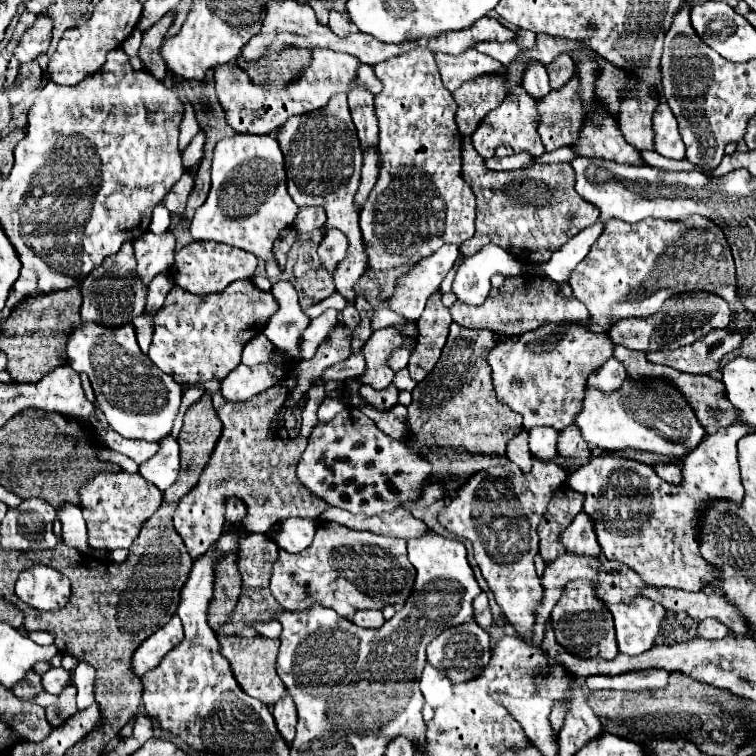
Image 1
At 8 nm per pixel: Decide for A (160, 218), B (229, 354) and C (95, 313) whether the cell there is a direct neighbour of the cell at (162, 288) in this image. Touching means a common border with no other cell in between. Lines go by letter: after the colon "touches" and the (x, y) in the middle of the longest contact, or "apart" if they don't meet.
A: apart
B: touches (163, 301)
C: touches (146, 297)

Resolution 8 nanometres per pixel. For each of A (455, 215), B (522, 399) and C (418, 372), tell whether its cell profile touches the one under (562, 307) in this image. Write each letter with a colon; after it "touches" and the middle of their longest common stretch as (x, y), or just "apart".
A: apart
B: touches (554, 322)
C: touches (450, 314)

